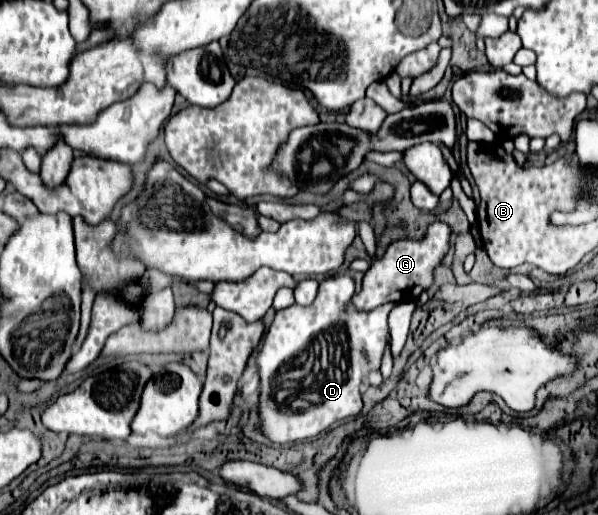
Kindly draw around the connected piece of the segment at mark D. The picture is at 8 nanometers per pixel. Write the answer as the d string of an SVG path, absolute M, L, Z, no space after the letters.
M343 274L343 276L331 276L331 278L325 278L321 284L319 284L319 294L315 298L315 302L311 306L289 306L285 310L279 310L269 326L269 330L265 332L263 336L263 342L261 342L261 350L257 354L257 372L259 372L259 378L261 378L261 394L259 394L259 430L261 434L271 440L275 446L285 446L285 444L295 444L295 442L305 442L305 440L313 440L317 438L321 432L329 430L335 422L341 422L341 420L347 420L347 418L355 418L361 408L363 408L363 402L361 402L361 384L363 384L363 376L367 376L369 372L373 370L379 370L381 368L381 358L389 346L389 324L387 324L387 314L391 312L393 306L379 306L371 312L361 312L361 310L355 310L353 304L351 304L351 298L355 296L355 280L349 276L349 274Z

